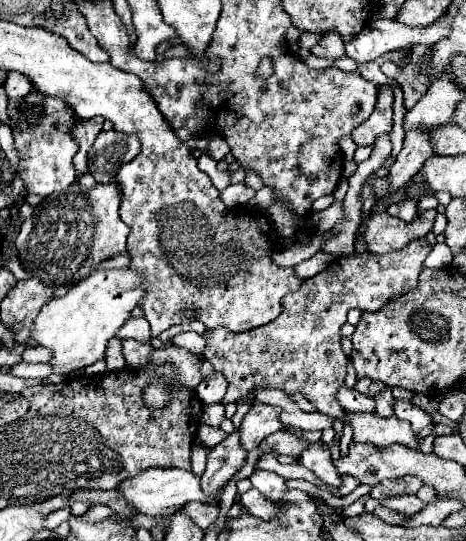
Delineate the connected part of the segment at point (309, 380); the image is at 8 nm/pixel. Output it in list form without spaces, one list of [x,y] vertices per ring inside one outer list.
[[[418,238],[418,240],[412,240],[404,250],[398,250],[392,254],[380,256],[380,254],[370,254],[370,252],[352,252],[348,256],[332,260],[326,270],[304,280],[298,292],[286,294],[284,302],[282,302],[282,312],[274,322],[254,328],[254,330],[248,330],[248,332],[234,334],[234,336],[230,330],[224,330],[224,328],[216,328],[216,330],[206,328],[206,332],[204,332],[206,346],[203,358],[209,361],[215,370],[224,371],[226,380],[228,380],[228,392],[226,392],[222,404],[238,402],[240,398],[250,396],[252,390],[280,388],[288,396],[300,392],[306,400],[310,400],[314,404],[316,412],[328,414],[332,418],[340,418],[344,410],[336,400],[336,390],[340,386],[344,386],[346,362],[348,362],[348,358],[344,356],[344,352],[340,348],[340,338],[342,338],[340,328],[346,322],[348,310],[360,308],[366,312],[376,312],[376,310],[380,310],[380,306],[384,306],[384,302],[388,302],[388,298],[410,292],[418,282],[418,274],[422,270],[426,256],[430,254],[430,250],[432,250],[432,246],[428,244],[428,240]]]

